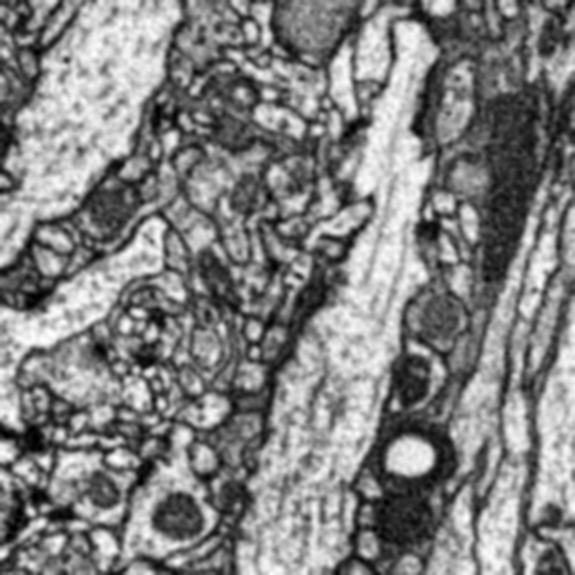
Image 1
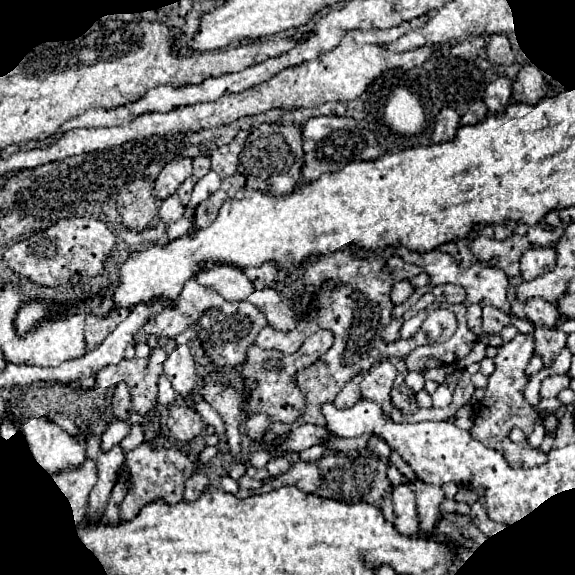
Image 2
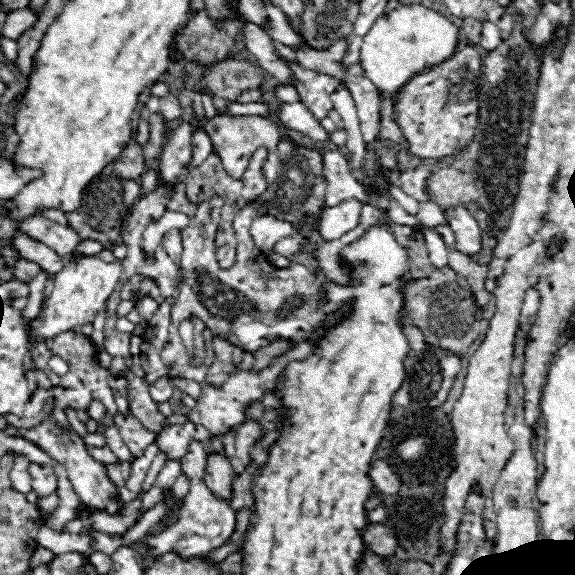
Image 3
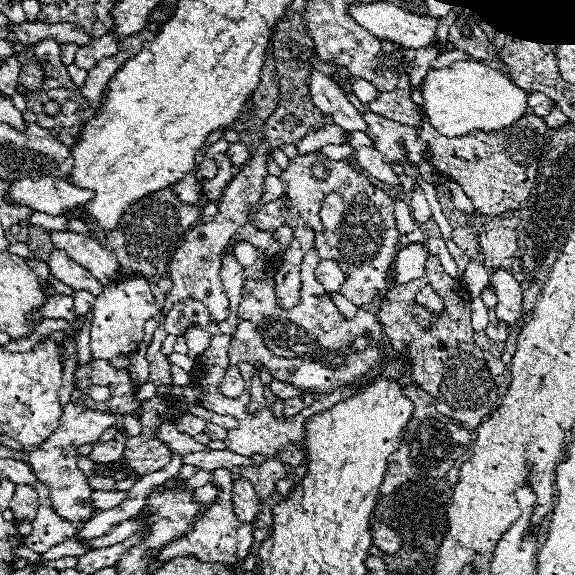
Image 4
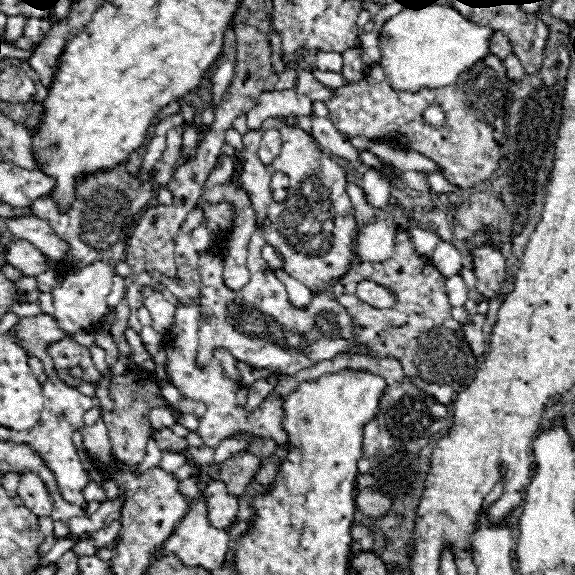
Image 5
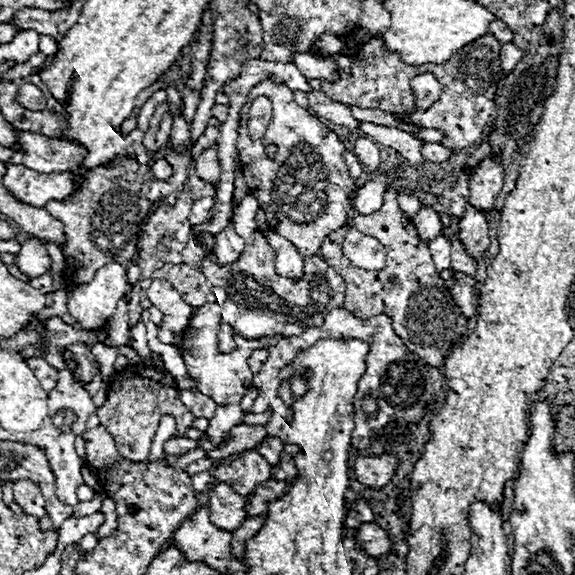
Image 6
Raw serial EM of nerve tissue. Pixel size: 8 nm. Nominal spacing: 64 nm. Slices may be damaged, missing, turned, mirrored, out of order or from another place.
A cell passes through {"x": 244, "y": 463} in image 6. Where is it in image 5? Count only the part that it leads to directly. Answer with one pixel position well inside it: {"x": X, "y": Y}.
{"x": 236, "y": 474}

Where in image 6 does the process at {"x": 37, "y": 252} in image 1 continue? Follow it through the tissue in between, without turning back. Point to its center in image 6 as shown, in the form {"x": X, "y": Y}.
{"x": 34, "y": 260}

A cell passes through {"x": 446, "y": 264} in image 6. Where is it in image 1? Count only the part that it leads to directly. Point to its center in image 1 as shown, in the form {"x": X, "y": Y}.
{"x": 449, "y": 254}

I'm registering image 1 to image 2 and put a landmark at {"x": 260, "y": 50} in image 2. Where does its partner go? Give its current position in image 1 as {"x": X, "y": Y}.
{"x": 535, "y": 366}

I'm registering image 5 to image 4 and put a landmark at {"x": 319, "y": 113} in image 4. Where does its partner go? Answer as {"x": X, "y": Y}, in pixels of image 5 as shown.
{"x": 274, "y": 81}

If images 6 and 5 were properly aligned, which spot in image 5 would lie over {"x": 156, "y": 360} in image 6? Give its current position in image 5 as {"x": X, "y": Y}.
{"x": 145, "y": 358}

